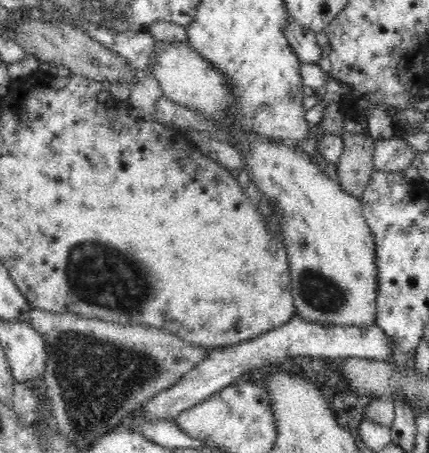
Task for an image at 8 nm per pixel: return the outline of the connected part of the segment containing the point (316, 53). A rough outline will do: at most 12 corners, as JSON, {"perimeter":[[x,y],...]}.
{"perimeter":[[290,19],[284,34],[301,63],[320,61],[316,34]]}

